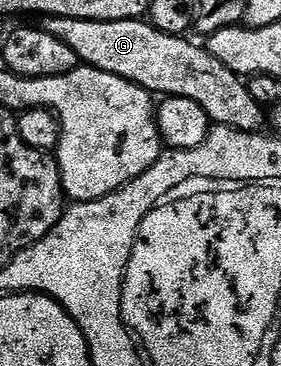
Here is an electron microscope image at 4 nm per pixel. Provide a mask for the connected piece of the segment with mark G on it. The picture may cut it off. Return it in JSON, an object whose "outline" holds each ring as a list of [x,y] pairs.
{"outline":[[[44,17],[42,28],[54,35],[54,39],[62,39],[62,43],[66,43],[66,47],[70,47],[70,51],[74,51],[85,66],[118,75],[141,85],[153,95],[194,99],[194,103],[206,111],[209,122],[243,133],[254,133],[265,128],[265,106],[254,99],[245,78],[214,59],[203,44],[195,45],[187,41],[187,36],[166,34],[144,19],[91,21],[73,17]]]}

